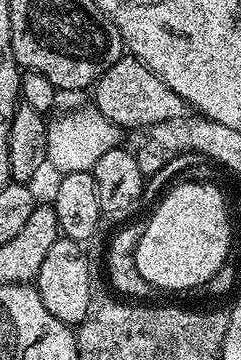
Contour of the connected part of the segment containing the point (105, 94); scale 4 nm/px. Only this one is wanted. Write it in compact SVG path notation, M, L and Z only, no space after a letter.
M132 57L117 59L111 69L107 69L98 77L91 94L92 106L98 113L122 129L148 129L160 123L186 118L187 115L187 104L183 97L179 97L179 93L171 90L156 73Z

